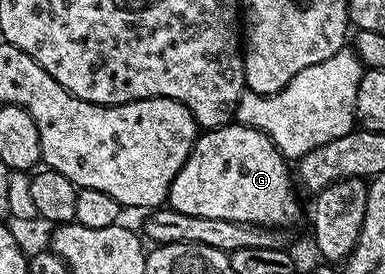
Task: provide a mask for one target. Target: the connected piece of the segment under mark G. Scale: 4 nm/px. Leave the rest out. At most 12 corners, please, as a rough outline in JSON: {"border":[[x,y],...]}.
{"border":[[209,129],[168,192],[202,219],[285,227],[289,162],[266,134]]}

